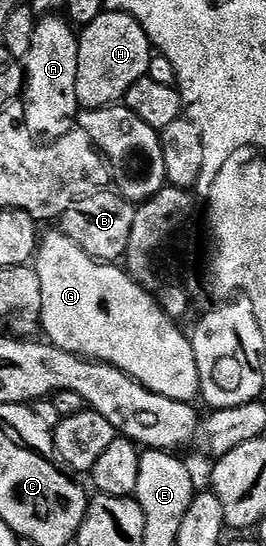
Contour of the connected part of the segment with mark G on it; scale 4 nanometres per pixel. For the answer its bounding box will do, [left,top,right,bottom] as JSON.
[34,229,200,403]

